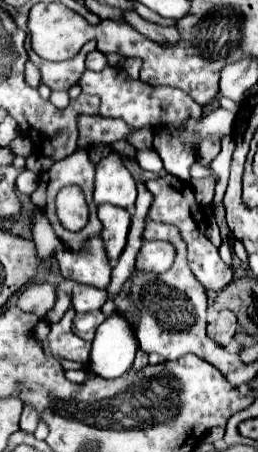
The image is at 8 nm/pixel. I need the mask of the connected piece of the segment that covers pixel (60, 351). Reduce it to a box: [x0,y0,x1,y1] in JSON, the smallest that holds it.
[48,309,90,371]

